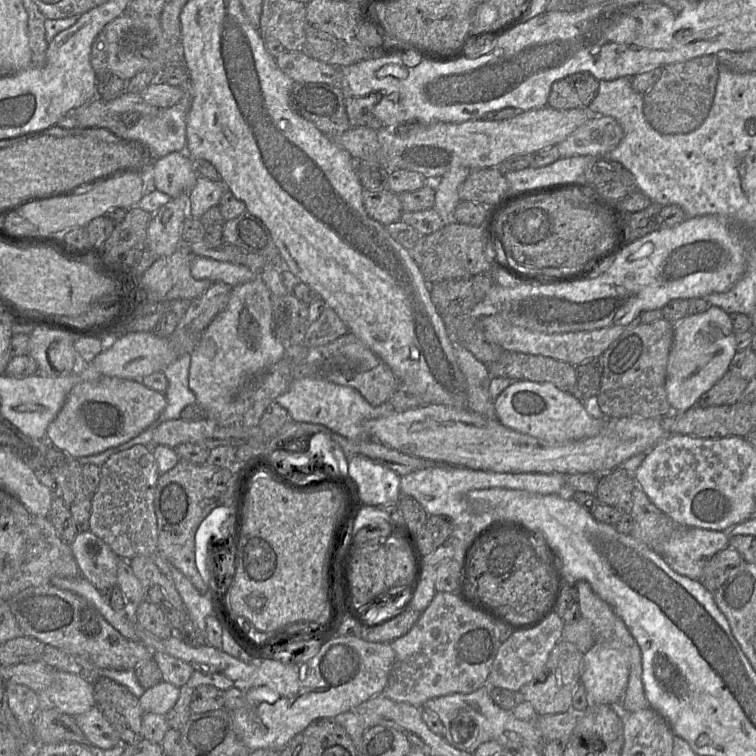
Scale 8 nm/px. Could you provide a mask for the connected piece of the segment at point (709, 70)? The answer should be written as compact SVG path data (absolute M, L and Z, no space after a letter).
M716 55L702 56L685 62L663 66L663 72L644 94L644 115L654 129L663 134L687 134L705 121L705 112L712 106L719 76L720 62Z

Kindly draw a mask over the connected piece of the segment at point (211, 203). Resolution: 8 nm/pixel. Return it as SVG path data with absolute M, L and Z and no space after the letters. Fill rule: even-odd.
M198 177L194 187L188 192L188 216L200 219L211 207L218 206L227 187L222 181L211 181Z

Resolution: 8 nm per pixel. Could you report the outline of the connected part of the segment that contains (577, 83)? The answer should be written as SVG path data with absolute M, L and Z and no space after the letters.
M577 72L553 83L547 106L557 110L588 107L599 90L599 80L589 72Z

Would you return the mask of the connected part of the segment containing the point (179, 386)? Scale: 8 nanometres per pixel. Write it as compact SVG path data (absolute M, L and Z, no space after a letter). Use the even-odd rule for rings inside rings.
M185 353L173 361L163 371L168 381L168 387L164 393L167 406L154 423L131 440L117 447L109 448L102 453L78 458L78 462L82 466L94 464L101 467L105 461L115 453L130 449L135 445L151 446L153 433L161 423L179 419L185 407L197 403L196 396L189 388L188 378L190 365L191 353Z

